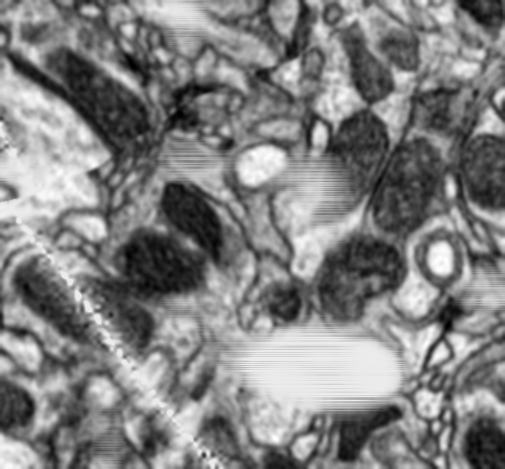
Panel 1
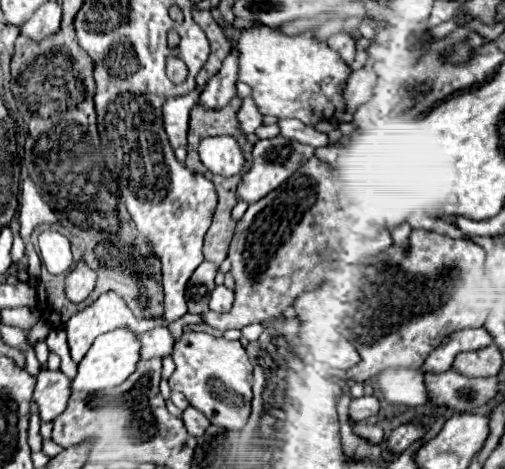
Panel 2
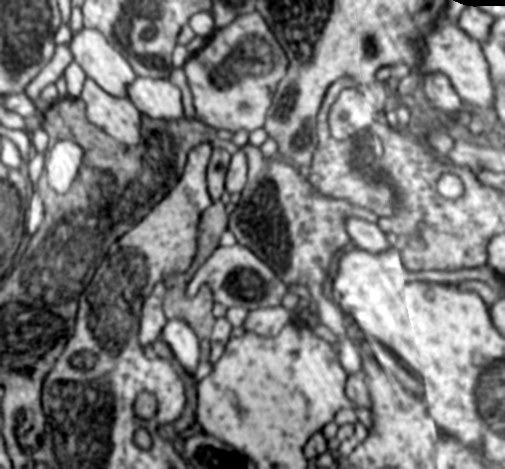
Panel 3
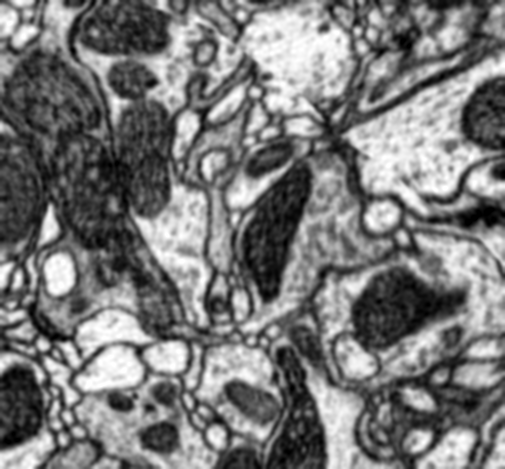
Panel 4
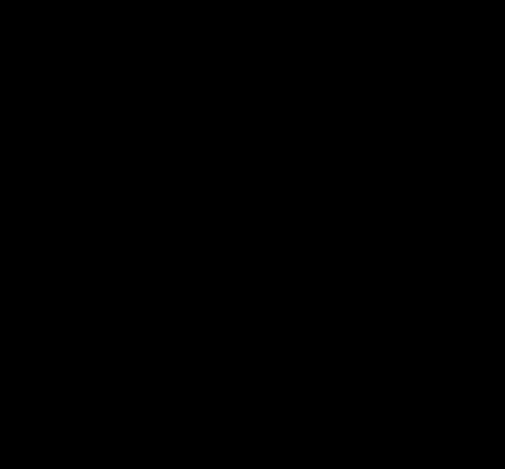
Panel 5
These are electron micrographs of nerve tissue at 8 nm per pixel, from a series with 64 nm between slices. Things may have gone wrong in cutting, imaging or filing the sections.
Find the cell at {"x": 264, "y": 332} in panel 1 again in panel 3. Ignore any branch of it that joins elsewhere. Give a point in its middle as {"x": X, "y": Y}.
{"x": 235, "y": 182}

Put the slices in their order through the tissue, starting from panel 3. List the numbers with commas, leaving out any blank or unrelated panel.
3, 4, 2, 1

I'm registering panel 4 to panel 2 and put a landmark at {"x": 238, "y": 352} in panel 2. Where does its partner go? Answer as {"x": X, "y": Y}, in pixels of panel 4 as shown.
{"x": 263, "y": 359}

